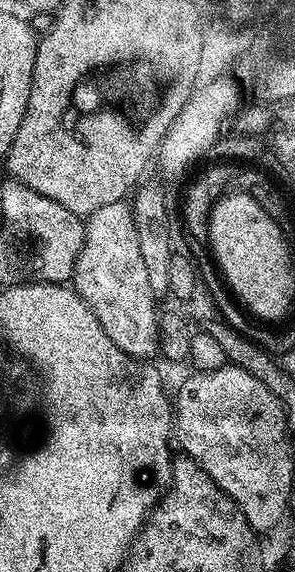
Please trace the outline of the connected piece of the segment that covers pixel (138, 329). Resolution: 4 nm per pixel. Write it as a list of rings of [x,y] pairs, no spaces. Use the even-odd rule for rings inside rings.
[[[126,200],[100,206],[84,224],[86,241],[74,267],[72,287],[96,314],[106,333],[122,350],[137,360],[150,360],[159,355],[159,305],[148,282],[148,270],[140,255],[140,238],[136,238],[134,209]]]

